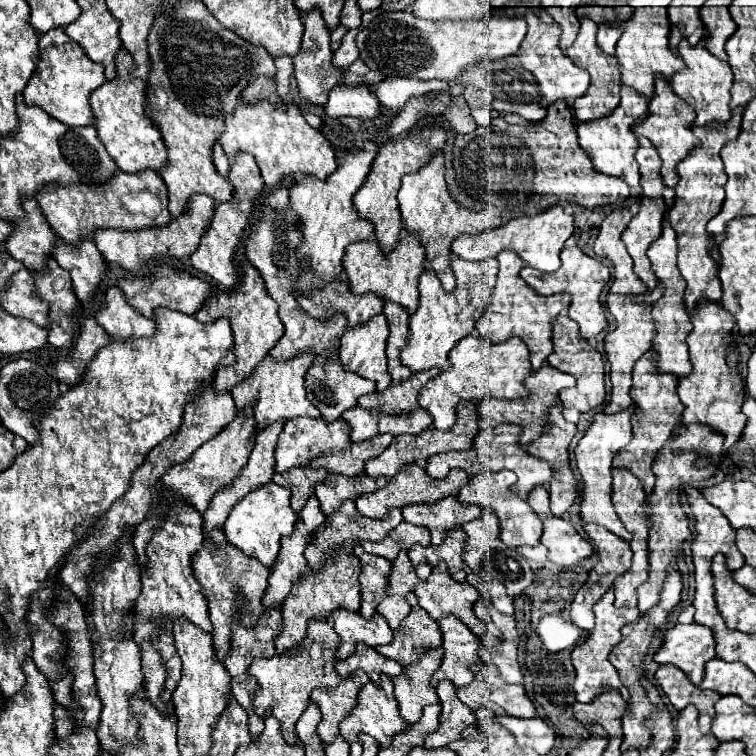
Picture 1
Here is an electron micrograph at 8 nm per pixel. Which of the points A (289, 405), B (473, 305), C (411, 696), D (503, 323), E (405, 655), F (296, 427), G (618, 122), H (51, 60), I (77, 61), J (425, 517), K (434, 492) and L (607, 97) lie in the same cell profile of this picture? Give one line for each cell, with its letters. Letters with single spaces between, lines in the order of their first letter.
A
B
C
D
E
F
G
H I
J
K
L

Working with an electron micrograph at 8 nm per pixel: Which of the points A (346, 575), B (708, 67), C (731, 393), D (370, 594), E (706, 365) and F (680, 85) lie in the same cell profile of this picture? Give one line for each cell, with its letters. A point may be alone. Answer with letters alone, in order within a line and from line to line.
A
B F
C E
D

